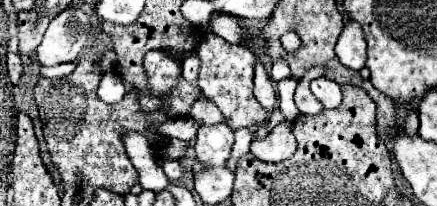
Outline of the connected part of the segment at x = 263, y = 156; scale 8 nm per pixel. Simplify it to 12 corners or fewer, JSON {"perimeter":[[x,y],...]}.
{"perimeter":[[292,123],[254,138],[250,152],[264,162],[280,162],[296,151]]}

